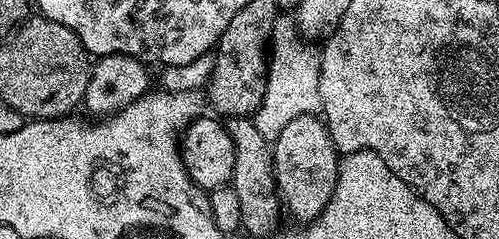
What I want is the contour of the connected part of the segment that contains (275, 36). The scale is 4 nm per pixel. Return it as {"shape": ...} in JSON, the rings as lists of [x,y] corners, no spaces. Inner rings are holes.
{"shape":[[[281,16],[273,24],[267,64],[267,87],[263,102],[253,115],[257,132],[261,132],[269,140],[275,139],[283,131],[285,124],[297,120],[297,116],[318,115],[323,109],[319,91],[321,54],[316,47],[314,50],[311,46],[314,45],[300,34],[294,17]]]}

